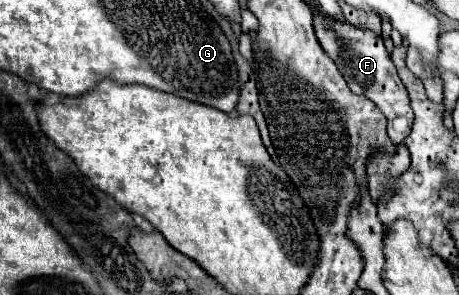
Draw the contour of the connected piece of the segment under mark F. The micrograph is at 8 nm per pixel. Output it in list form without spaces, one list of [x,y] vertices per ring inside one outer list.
[[[330,19],[330,31],[334,29],[334,37],[328,35],[328,31],[324,31],[322,23],[314,23],[316,29],[316,37],[322,45],[322,49],[334,59],[334,63],[338,65],[338,69],[342,71],[344,79],[348,81],[348,87],[354,93],[364,93],[364,97],[368,97],[370,101],[374,101],[380,111],[386,115],[388,119],[388,135],[392,139],[392,143],[398,147],[410,127],[412,127],[412,109],[410,109],[410,99],[408,99],[408,91],[402,85],[396,67],[384,47],[384,41],[378,35],[370,35],[370,31],[358,31],[356,27],[350,27],[350,23],[334,23],[334,19]]]

